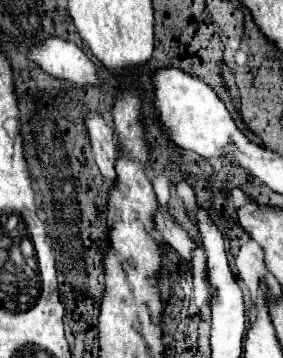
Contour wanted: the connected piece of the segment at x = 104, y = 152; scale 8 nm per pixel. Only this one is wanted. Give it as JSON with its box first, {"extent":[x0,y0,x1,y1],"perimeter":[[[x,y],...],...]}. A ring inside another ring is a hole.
{"extent":[86,112,116,180],"perimeter":[[[86,112],[86,128],[90,134],[90,144],[94,150],[96,164],[102,172],[102,176],[114,180],[114,162],[116,162],[116,142],[114,142],[114,132],[106,124],[100,112]]]}

